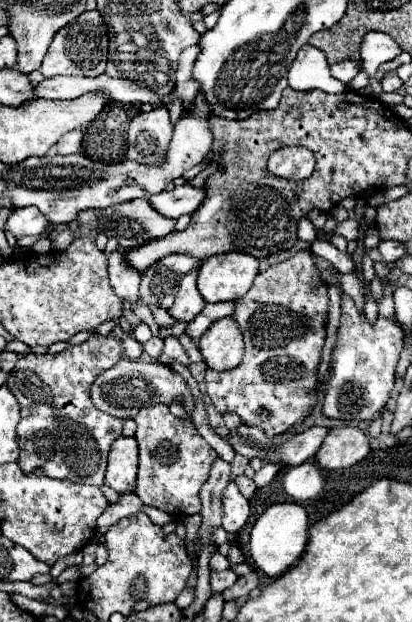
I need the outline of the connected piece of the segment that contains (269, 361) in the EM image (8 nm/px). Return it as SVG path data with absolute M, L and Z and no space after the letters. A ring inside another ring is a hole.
M300 250L254 278L248 294L234 302L236 308L232 314L234 320L238 318L244 334L244 360L228 372L206 372L206 392L220 414L234 412L244 424L256 426L268 438L274 438L314 412L318 402L318 366L330 306L328 288L312 250ZM258 408L270 410L272 418L260 420L256 416Z

